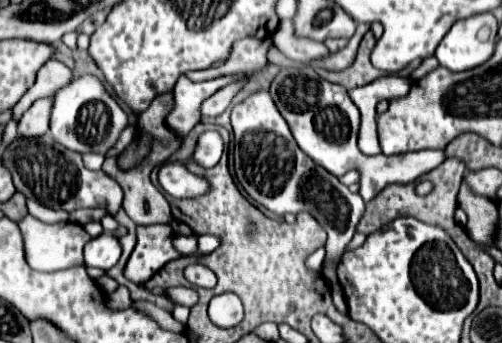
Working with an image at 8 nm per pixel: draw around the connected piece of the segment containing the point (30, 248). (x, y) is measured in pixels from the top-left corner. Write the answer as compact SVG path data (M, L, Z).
M26 215L20 223L18 223L22 237L24 237L24 251L26 251L26 259L28 265L36 271L58 271L58 269L66 269L68 265L82 265L82 249L84 245L90 241L90 235L84 231L82 225L78 223L42 223L38 219L34 219L32 215Z

